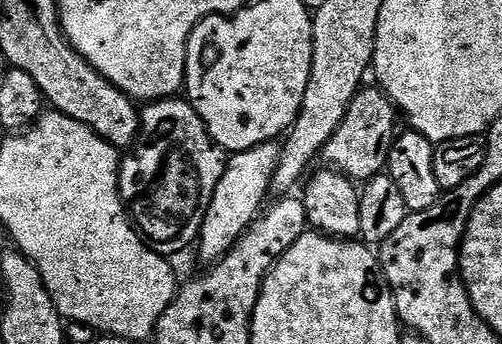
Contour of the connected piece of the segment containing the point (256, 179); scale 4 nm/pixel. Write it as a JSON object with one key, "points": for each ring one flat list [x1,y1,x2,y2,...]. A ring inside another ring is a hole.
{"points":[[274,141,255,146,253,149,236,151,224,163,221,179,217,182,209,204,209,211,205,212,205,220,199,229,199,258,207,262,203,264,214,264,226,256,253,225,266,203,267,194,270,195,271,182,279,159,280,145]]}

